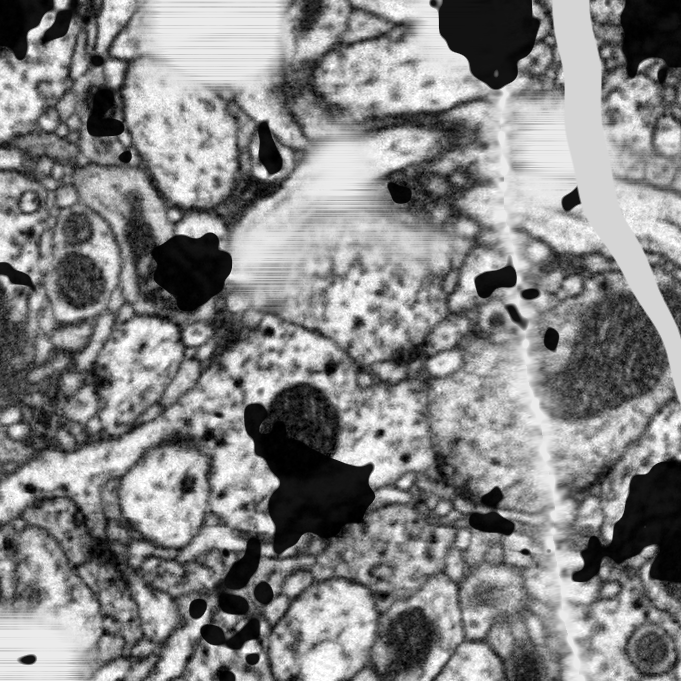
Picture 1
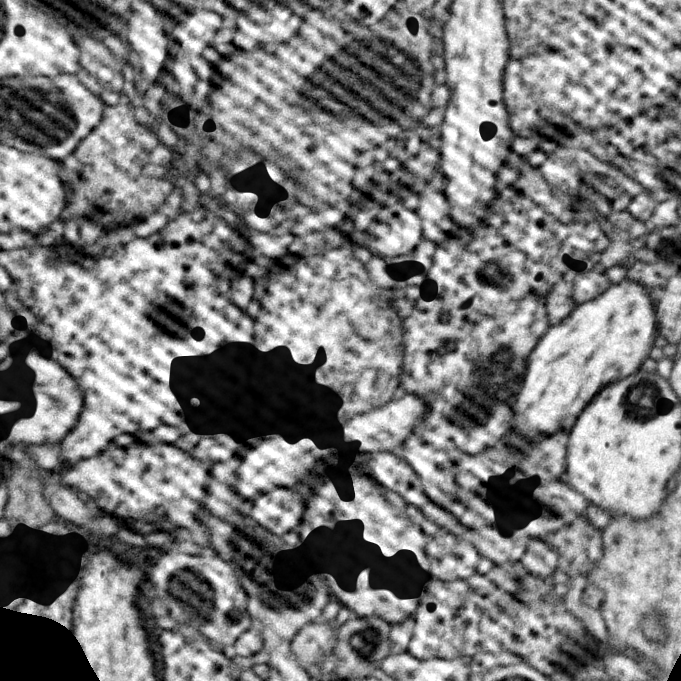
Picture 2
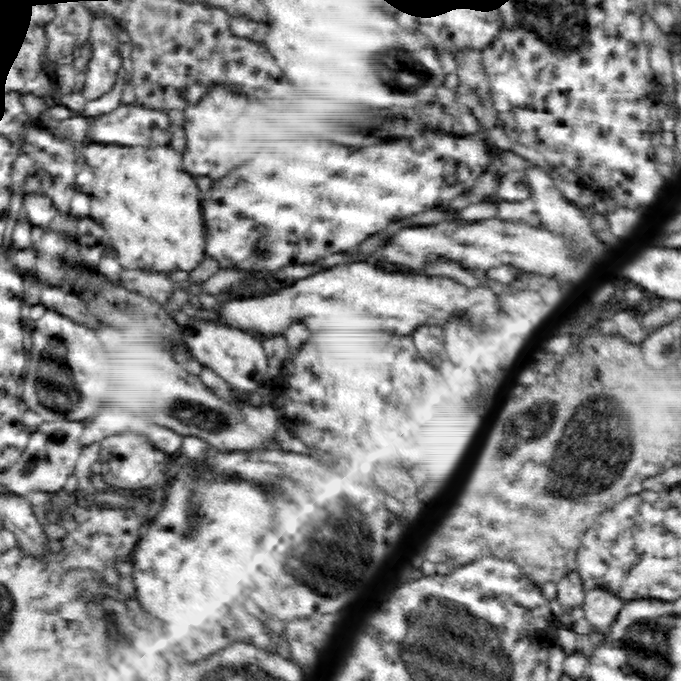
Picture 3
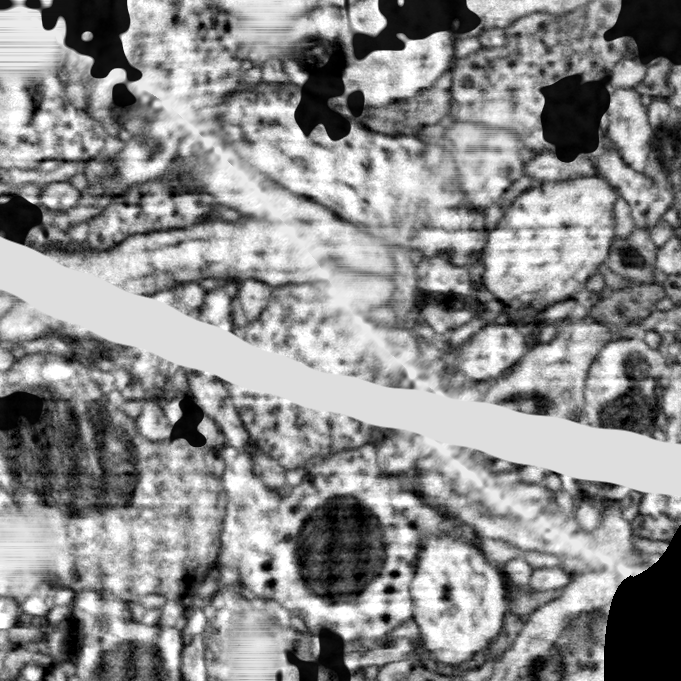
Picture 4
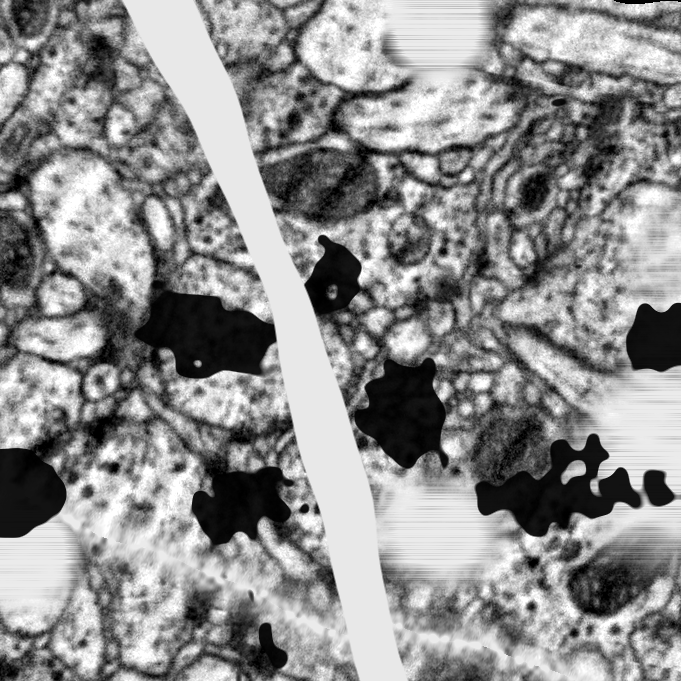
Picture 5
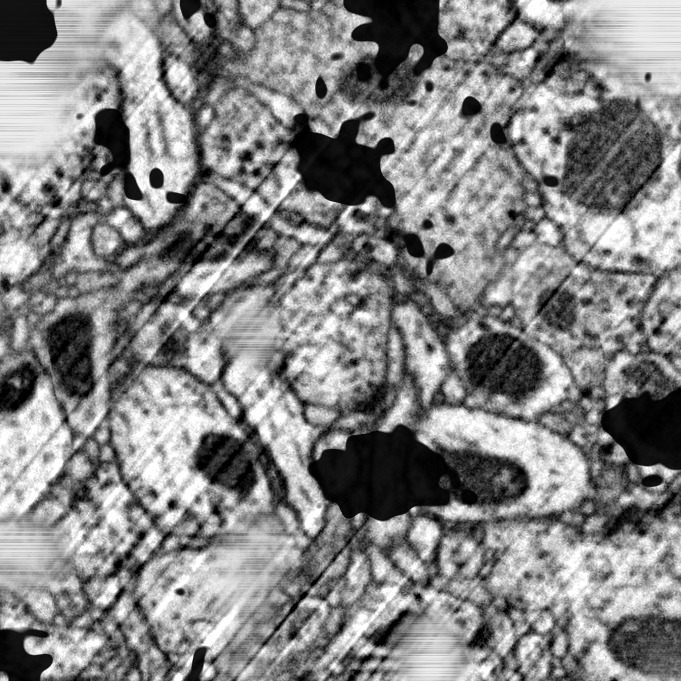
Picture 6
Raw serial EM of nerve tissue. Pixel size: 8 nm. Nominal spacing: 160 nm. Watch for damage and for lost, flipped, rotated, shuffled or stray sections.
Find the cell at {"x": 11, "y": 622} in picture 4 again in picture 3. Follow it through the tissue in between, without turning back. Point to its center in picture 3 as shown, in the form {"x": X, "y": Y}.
{"x": 601, "y": 607}

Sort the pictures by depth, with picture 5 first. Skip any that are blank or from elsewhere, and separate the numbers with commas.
5, 2, 1, 4, 3, 6

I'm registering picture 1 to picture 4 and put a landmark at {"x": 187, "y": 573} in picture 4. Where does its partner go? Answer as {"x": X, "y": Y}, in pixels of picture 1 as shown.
{"x": 455, "y": 475}

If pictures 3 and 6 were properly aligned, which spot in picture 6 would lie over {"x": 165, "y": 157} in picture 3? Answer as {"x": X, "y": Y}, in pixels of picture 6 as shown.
{"x": 157, "y": 571}

